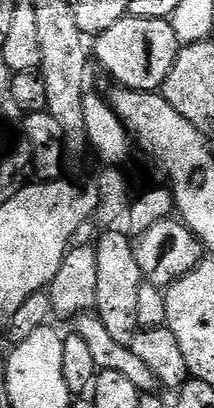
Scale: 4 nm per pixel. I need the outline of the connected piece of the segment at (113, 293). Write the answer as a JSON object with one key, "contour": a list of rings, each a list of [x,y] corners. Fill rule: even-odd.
{"contour":[[[105,230],[101,241],[95,247],[99,258],[99,294],[95,315],[101,319],[103,326],[111,333],[111,338],[119,346],[130,346],[139,331],[139,290],[143,277],[137,261],[137,249],[134,241],[124,231]]]}

